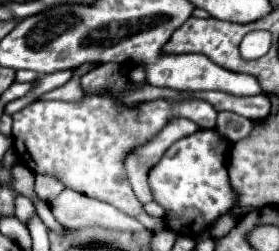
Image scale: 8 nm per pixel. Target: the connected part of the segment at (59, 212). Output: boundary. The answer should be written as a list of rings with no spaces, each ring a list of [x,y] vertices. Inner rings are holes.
[[[63,190],[51,204],[51,212],[55,220],[61,226],[67,228],[81,228],[81,226],[109,226],[109,228],[121,228],[129,232],[141,232],[143,224],[135,222],[135,218],[129,218],[115,206],[107,202],[99,202],[95,198],[89,198],[85,194],[79,194],[75,190]]]

